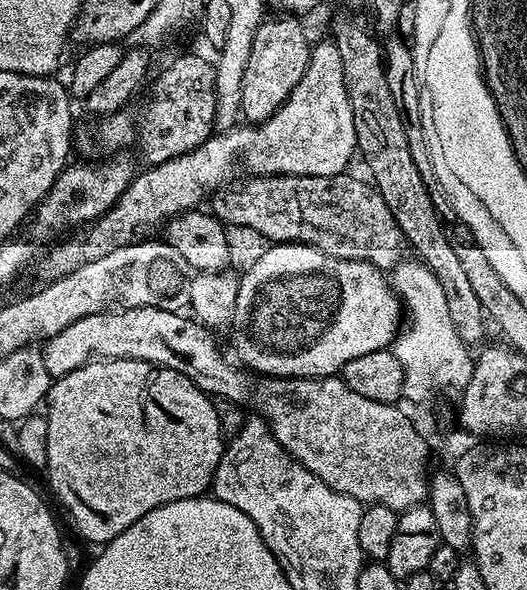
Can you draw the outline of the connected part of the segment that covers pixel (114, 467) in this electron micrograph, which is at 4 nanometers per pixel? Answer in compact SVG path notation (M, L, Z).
M100 359L90 361L87 365L77 367L77 371L69 371L69 375L56 377L51 382L51 388L45 398L45 416L49 423L49 455L45 476L51 480L51 489L59 496L61 504L67 508L75 529L87 541L92 541L95 547L102 547L111 541L121 531L133 527L141 515L149 515L157 507L165 503L173 503L177 499L202 497L212 488L217 463L221 459L225 448L225 435L217 423L217 411L214 400L203 393L185 375L160 365L150 365L144 361L108 361Z

